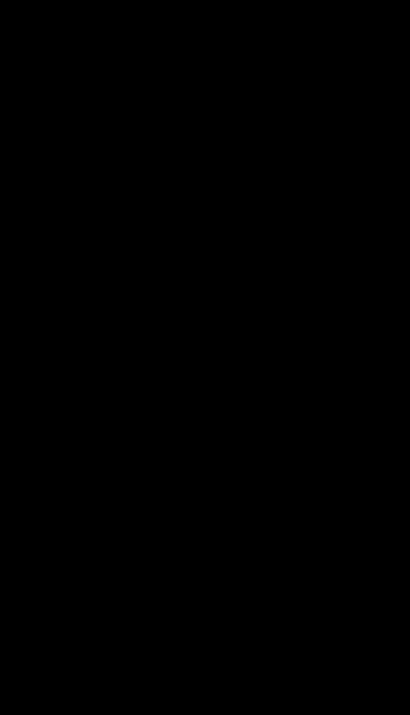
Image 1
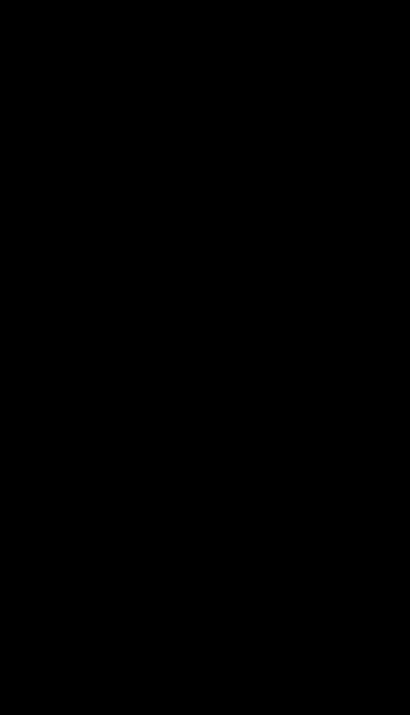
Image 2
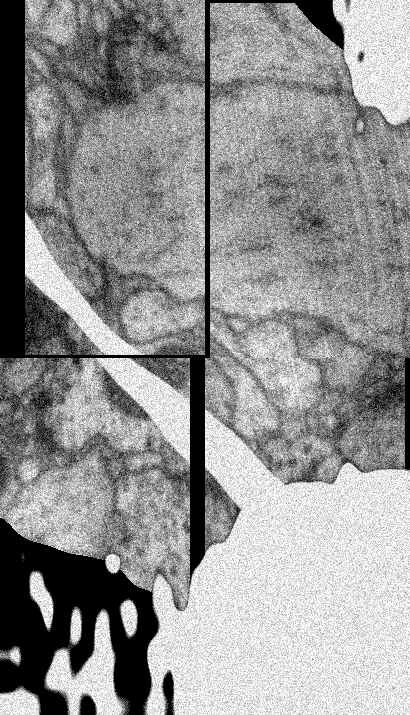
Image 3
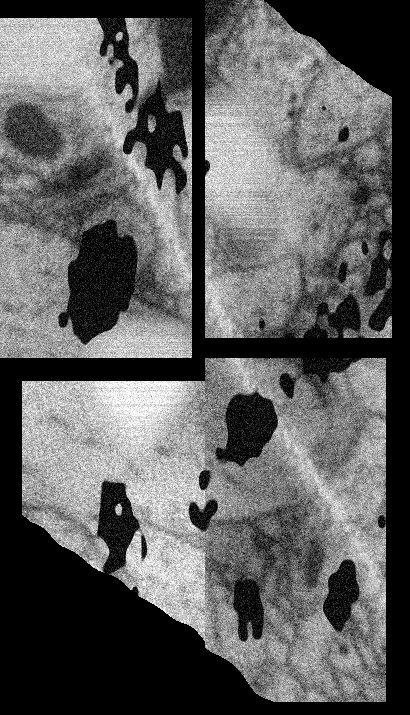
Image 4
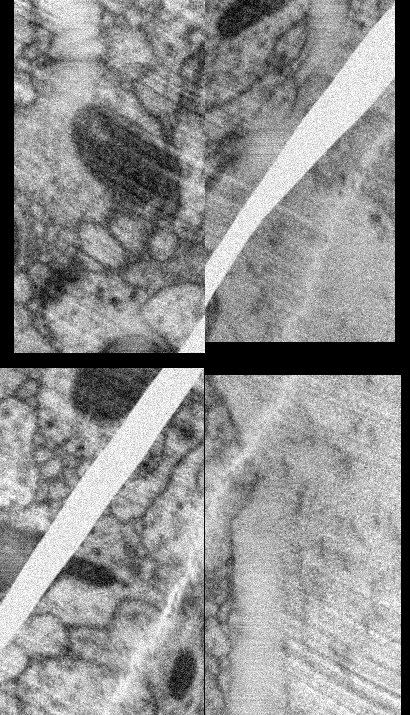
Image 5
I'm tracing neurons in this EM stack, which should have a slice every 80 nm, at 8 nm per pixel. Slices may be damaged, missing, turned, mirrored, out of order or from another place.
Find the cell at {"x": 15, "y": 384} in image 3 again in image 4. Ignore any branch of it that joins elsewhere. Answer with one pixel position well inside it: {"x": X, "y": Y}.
{"x": 350, "y": 254}

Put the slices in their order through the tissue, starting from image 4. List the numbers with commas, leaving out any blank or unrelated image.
4, 5, 3

